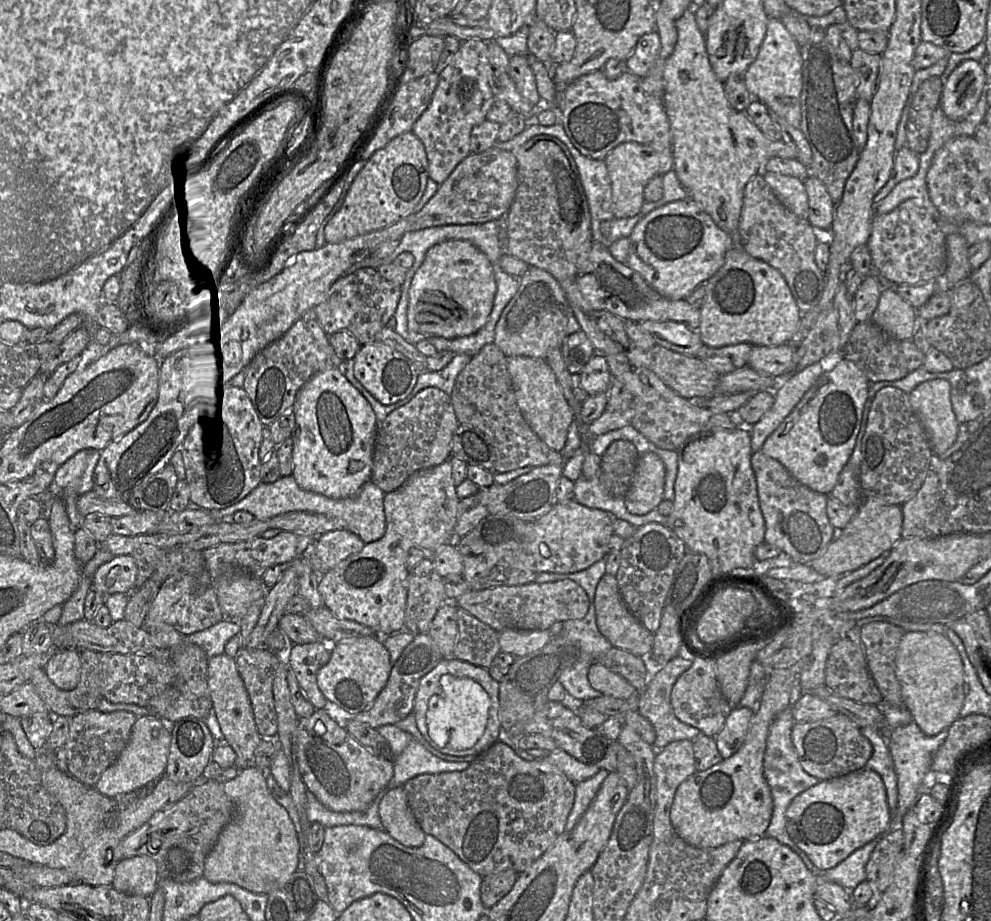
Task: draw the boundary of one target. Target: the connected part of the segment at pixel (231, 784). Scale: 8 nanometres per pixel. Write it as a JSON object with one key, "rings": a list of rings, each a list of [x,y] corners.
{"rings":[[[257,766],[243,769],[236,778],[224,782],[224,792],[233,803],[234,814],[205,859],[203,876],[210,882],[234,883],[256,894],[268,894],[273,890],[285,888],[298,869],[299,840],[287,810],[277,803],[268,789],[263,770]]]}

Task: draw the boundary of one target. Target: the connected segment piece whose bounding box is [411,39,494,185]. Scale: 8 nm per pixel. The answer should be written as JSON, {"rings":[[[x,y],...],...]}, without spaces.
{"rings":[[[479,39],[461,42],[458,51],[439,73],[438,85],[428,108],[411,130],[425,147],[429,178],[438,185],[471,153],[471,131],[486,120],[486,114],[494,101],[493,70],[488,59],[489,43]]]}

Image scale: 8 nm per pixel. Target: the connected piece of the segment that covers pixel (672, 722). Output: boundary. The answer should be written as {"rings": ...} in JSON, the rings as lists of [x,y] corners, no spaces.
{"rings":[[[679,656],[670,660],[657,674],[650,677],[646,689],[640,693],[638,712],[653,726],[656,734],[653,747],[662,750],[669,743],[679,740],[693,741],[701,731],[695,727],[681,722],[674,714],[671,706],[671,692],[677,679],[687,671],[693,662]]]}

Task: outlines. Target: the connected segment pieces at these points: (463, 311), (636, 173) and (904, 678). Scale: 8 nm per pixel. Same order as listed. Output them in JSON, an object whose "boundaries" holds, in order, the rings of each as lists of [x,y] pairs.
{"boundaries":[[[[452,239],[432,246],[408,290],[407,341],[416,344],[431,337],[453,339],[475,333],[486,323],[495,294],[493,265],[476,245]]],[[[626,142],[614,148],[604,159],[611,181],[611,212],[617,219],[636,216],[643,205],[643,192],[648,182],[673,170],[672,148],[656,150],[651,145]]],[[[905,632],[900,639],[894,664],[903,704],[924,734],[938,734],[959,718],[968,686],[964,683],[960,656],[946,635]]]]}

